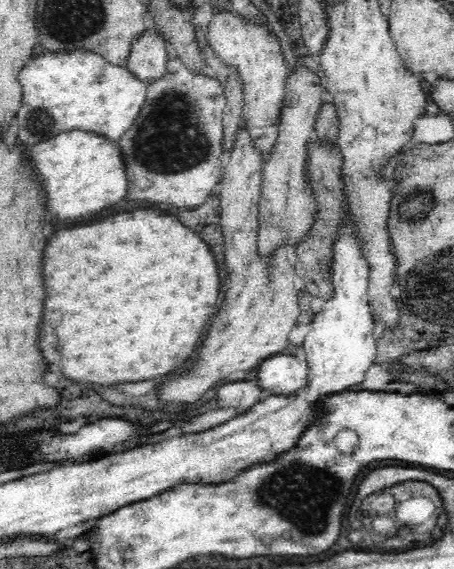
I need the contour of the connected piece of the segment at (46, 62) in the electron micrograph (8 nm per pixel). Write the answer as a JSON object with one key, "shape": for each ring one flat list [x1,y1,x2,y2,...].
{"shape":[[82,50,42,54,19,72,24,86,23,105,18,111,18,144,34,146,70,131,98,135,118,144,133,126,144,106,147,86,126,67,115,67,102,56]]}

